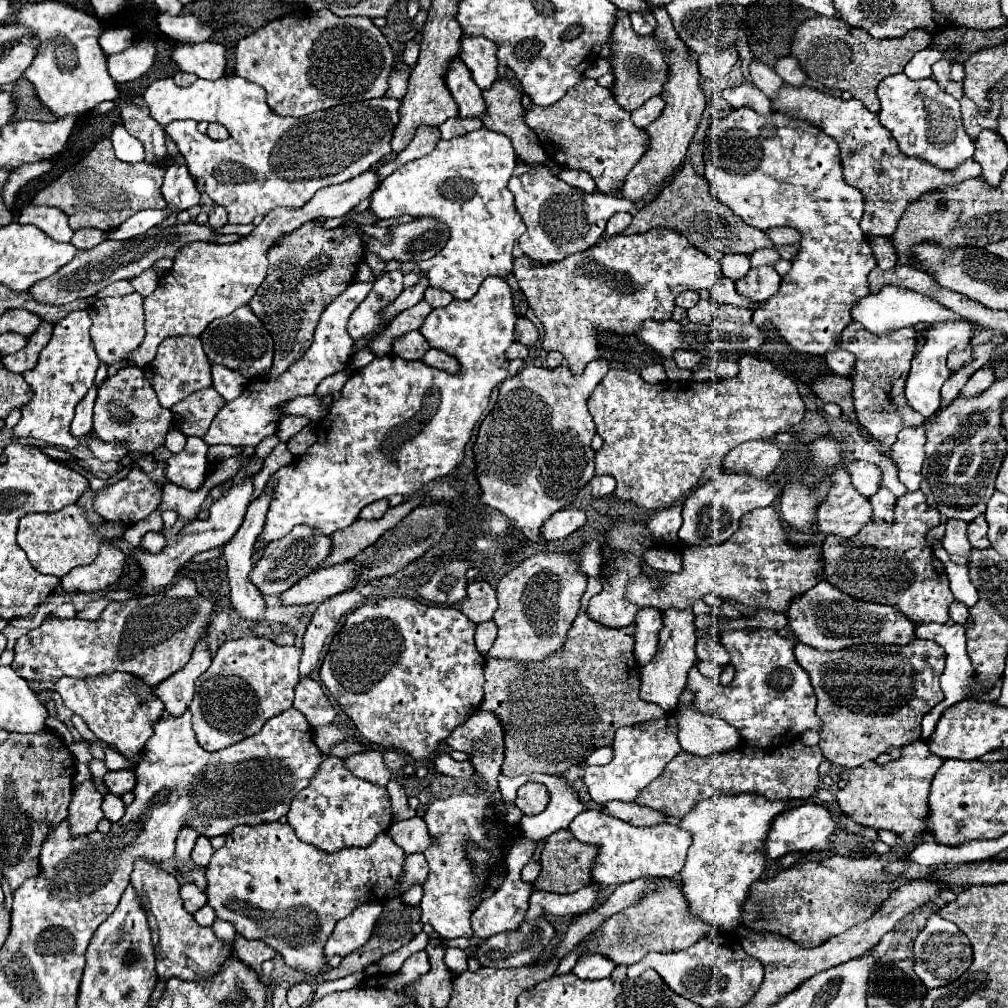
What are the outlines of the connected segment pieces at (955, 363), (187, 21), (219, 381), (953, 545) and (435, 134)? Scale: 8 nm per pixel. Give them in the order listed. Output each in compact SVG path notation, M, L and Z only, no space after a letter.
M965 347L963 351L951 351L949 353L949 359L947 359L947 367L955 373L955 371L959 371L961 367L965 367L965 365L969 365L973 361L973 349L971 347Z
M161 13L157 17L157 23L161 33L179 43L201 43L211 37L211 29L203 29L203 25L199 25L199 19L195 15L171 17Z
M213 369L213 389L217 389L223 399L233 401L239 397L243 385L247 385L247 379L243 379L241 373L235 373L231 369Z
M957 519L947 521L943 547L947 549L947 553L961 555L961 557L965 557L969 561L973 547L971 547L971 543L967 539L967 523L965 521L957 521Z
M429 125L417 127L413 141L393 161L383 164L377 169L379 183L405 163L409 163L417 157L425 157L437 145L439 139L441 139L441 133L437 127L429 127Z

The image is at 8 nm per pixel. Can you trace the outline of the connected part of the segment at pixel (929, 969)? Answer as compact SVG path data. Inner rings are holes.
M937 911L927 919L927 927L917 935L913 953L915 953L915 973L929 989L943 987L959 979L973 961L973 949L967 935L961 933L959 927L953 925L951 921L941 919Z

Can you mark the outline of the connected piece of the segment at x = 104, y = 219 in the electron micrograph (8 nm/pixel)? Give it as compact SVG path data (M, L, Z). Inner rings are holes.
M101 139L85 159L67 169L59 179L41 189L33 205L51 205L61 209L69 217L69 227L73 231L83 227L95 227L101 231L111 231L127 221L133 213L141 209L165 209L165 199L161 195L165 169L147 163L123 163L115 157L111 141Z

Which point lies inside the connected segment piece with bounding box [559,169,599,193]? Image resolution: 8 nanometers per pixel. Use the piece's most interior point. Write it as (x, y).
(578, 179)

